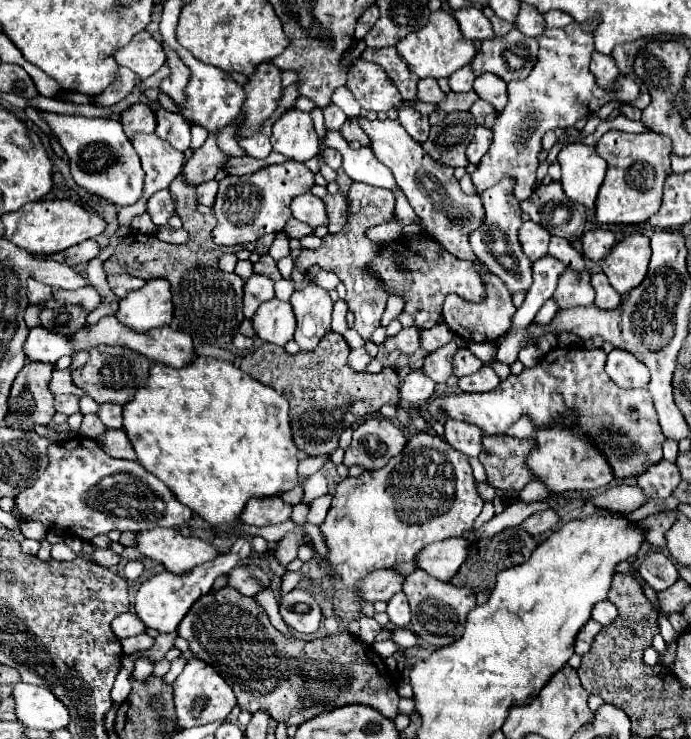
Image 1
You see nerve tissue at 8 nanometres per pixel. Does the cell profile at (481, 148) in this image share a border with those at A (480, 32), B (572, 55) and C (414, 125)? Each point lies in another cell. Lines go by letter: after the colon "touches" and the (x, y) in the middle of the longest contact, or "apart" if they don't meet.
A: apart
B: touches (489, 147)
C: apart

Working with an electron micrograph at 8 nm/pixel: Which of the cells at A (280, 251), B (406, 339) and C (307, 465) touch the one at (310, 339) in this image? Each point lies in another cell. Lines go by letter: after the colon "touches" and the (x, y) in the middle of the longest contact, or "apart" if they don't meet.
A: apart
B: apart
C: apart

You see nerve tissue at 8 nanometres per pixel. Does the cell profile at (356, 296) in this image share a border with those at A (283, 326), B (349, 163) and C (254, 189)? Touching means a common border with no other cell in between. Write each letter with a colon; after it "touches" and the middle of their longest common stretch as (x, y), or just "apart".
A: apart
B: touches (373, 185)
C: apart

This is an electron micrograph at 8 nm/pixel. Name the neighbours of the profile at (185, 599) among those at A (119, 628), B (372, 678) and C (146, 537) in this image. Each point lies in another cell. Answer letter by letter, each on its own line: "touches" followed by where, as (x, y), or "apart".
A: touches (141, 620)
B: touches (191, 606)
C: touches (189, 570)

